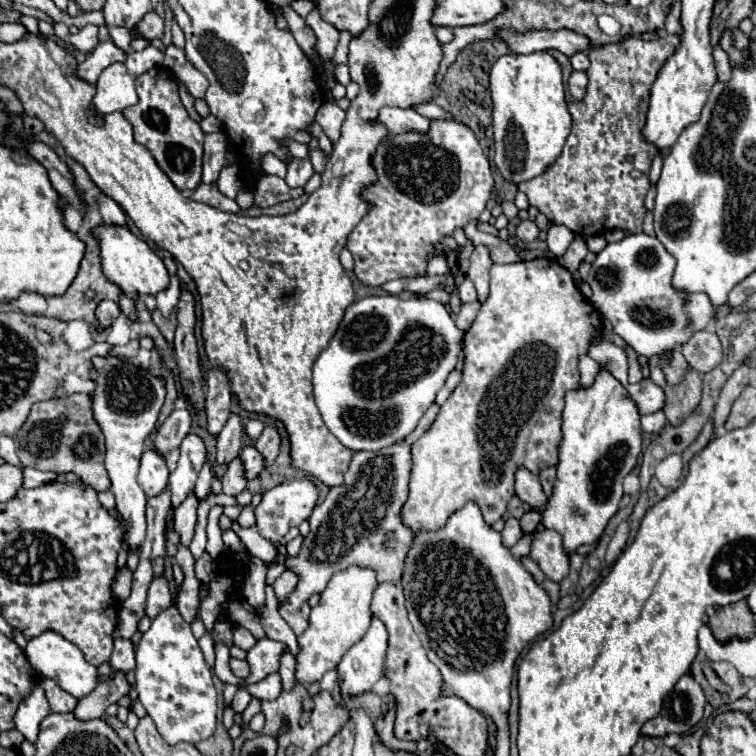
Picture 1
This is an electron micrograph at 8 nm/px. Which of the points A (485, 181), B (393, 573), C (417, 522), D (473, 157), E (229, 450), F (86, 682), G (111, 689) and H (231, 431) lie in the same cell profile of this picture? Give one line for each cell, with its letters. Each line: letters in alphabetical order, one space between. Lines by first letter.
A D
B
C
E H
F
G

